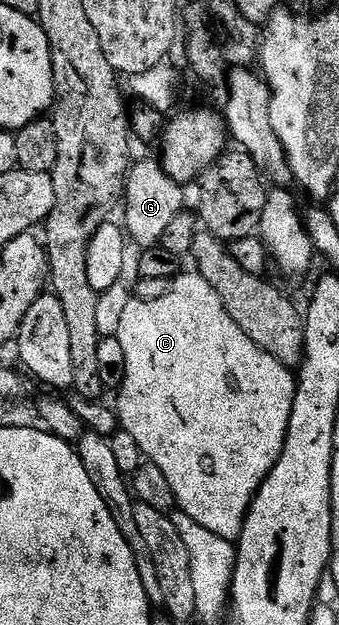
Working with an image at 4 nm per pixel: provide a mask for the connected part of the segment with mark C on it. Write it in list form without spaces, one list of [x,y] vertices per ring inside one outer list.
[[[195,271],[183,273],[181,272],[169,284],[164,297],[149,301],[134,299],[130,303],[126,303],[126,311],[122,314],[122,323],[115,336],[122,343],[122,351],[126,355],[126,375],[118,390],[120,398],[116,401],[116,409],[114,405],[114,413],[116,411],[120,416],[119,428],[129,432],[138,443],[143,456],[149,462],[156,464],[159,470],[166,475],[179,512],[190,515],[190,519],[194,519],[194,523],[198,523],[202,527],[206,527],[206,531],[214,531],[214,535],[236,543],[240,540],[240,532],[244,526],[248,509],[256,498],[261,483],[268,478],[269,471],[274,467],[274,463],[278,463],[284,450],[292,400],[296,394],[297,378],[289,366],[280,363],[274,355],[262,351],[262,347],[258,347],[258,343],[254,343],[254,339],[250,339],[250,335],[246,335],[246,331],[242,331],[242,327],[238,327],[238,323],[234,323],[234,319],[230,319],[226,307],[222,307],[222,299],[218,299],[214,287],[210,287],[210,283],[206,283],[206,279],[202,279]]]

